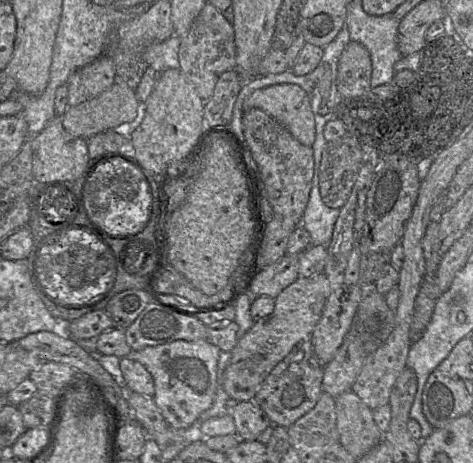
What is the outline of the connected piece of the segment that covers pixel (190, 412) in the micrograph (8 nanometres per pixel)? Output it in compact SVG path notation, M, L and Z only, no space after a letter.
M175 340L157 346L147 346L127 356L141 363L154 380L154 402L169 426L175 430L186 429L214 401L218 387L217 366L221 350L207 340Z

